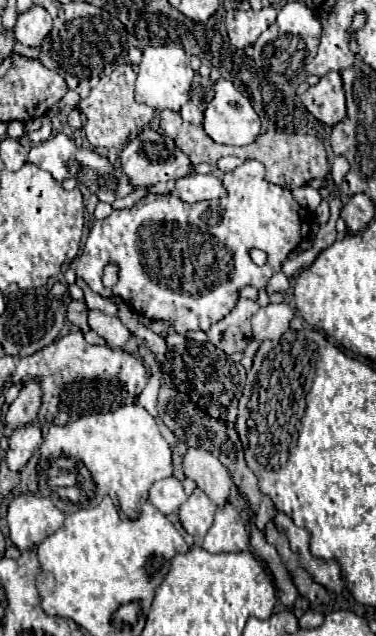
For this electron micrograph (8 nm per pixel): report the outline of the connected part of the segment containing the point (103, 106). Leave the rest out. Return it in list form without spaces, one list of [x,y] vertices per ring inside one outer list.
[[[123,64],[117,66],[109,76],[103,76],[97,82],[97,86],[91,90],[91,94],[79,102],[79,110],[87,116],[83,130],[91,146],[113,148],[125,144],[131,134],[141,132],[141,128],[155,116],[153,108],[135,102],[133,84],[135,84],[135,72],[131,70],[129,64]]]

